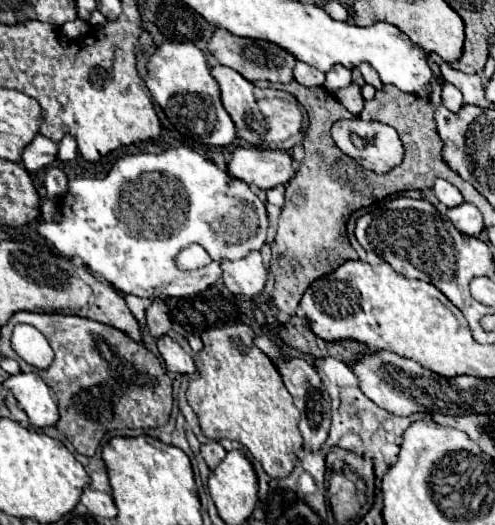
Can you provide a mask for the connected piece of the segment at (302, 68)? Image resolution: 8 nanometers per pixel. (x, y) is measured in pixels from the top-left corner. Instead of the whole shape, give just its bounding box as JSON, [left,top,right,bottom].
[293,62,325,86]

